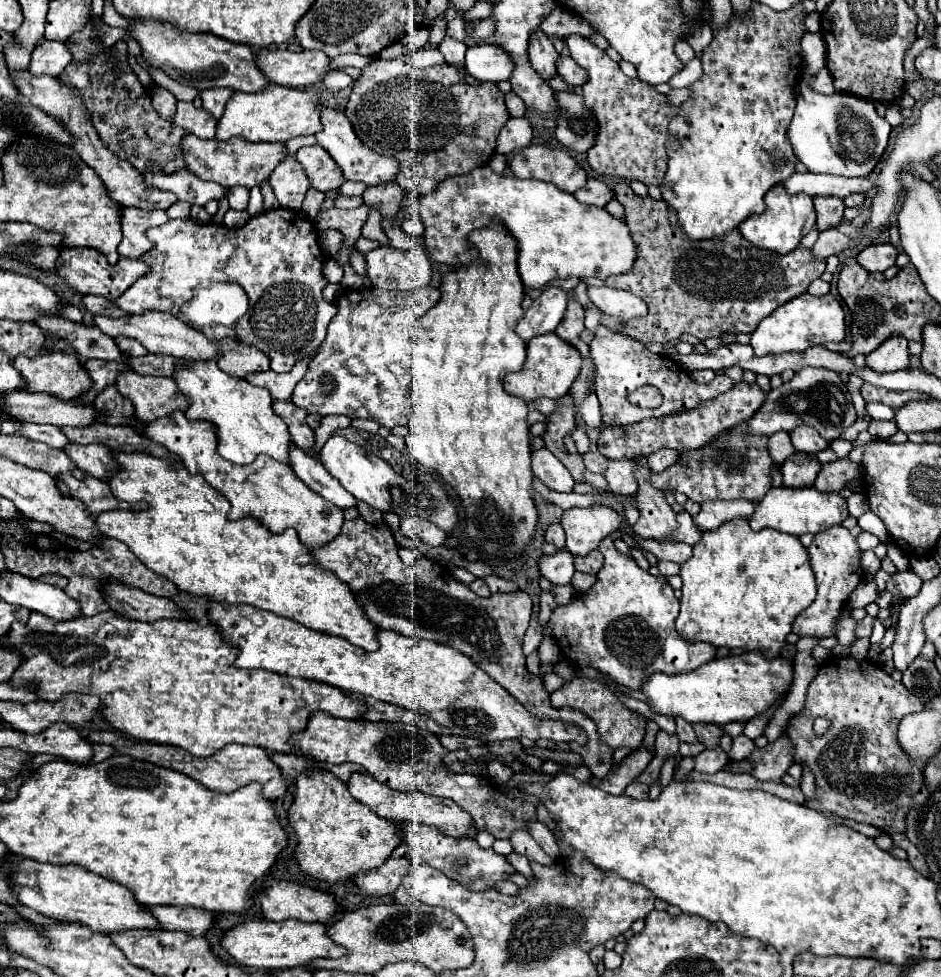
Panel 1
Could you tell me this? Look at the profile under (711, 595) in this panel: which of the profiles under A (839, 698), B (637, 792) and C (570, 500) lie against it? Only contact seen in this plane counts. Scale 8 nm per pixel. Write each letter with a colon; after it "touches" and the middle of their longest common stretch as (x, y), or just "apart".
A: apart
B: apart
C: apart

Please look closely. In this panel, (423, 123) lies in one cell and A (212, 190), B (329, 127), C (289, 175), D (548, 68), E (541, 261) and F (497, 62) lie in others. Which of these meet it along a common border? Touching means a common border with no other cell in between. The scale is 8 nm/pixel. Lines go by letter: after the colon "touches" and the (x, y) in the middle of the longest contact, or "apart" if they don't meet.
A: apart
B: touches (371, 148)
C: apart
D: apart
E: touches (452, 177)
F: touches (489, 81)

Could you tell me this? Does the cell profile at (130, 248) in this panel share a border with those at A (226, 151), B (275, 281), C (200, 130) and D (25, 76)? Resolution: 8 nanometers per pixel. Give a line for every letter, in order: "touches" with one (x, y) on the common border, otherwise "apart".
A: apart
B: touches (150, 239)
C: apart
D: touches (144, 209)

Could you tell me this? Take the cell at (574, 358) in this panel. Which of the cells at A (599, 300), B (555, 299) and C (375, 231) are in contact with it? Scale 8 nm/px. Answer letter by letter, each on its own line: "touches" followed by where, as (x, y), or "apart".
A: apart
B: touches (540, 334)
C: apart

